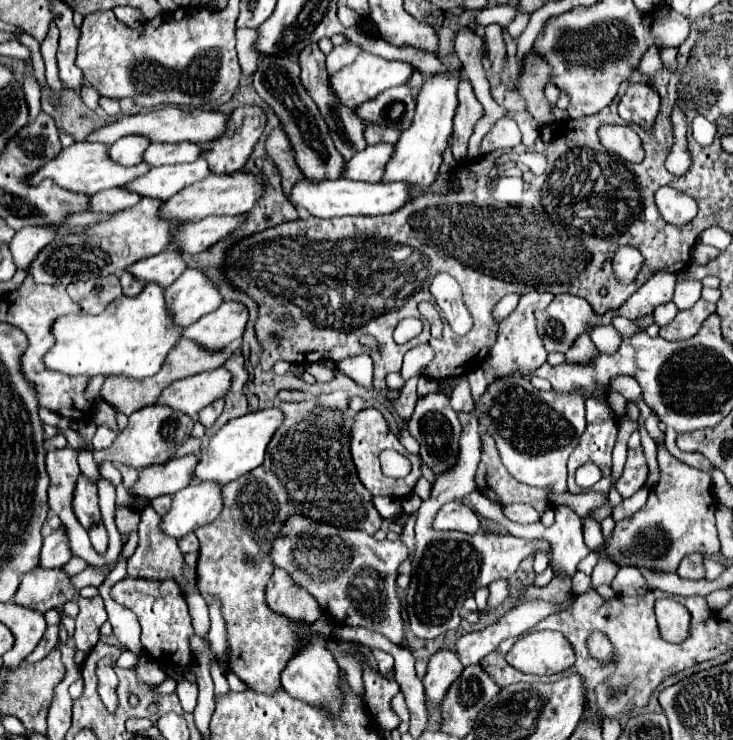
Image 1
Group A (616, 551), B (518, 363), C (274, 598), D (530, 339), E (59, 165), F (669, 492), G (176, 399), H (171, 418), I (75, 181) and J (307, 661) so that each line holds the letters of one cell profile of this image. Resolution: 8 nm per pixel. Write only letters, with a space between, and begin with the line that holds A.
A F
B D
C
E I
G
H
J

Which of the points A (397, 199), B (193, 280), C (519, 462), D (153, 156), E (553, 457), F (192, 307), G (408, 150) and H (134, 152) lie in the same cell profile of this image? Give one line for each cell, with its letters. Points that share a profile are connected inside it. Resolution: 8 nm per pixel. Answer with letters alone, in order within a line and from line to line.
A
B F
C E
D
G
H

